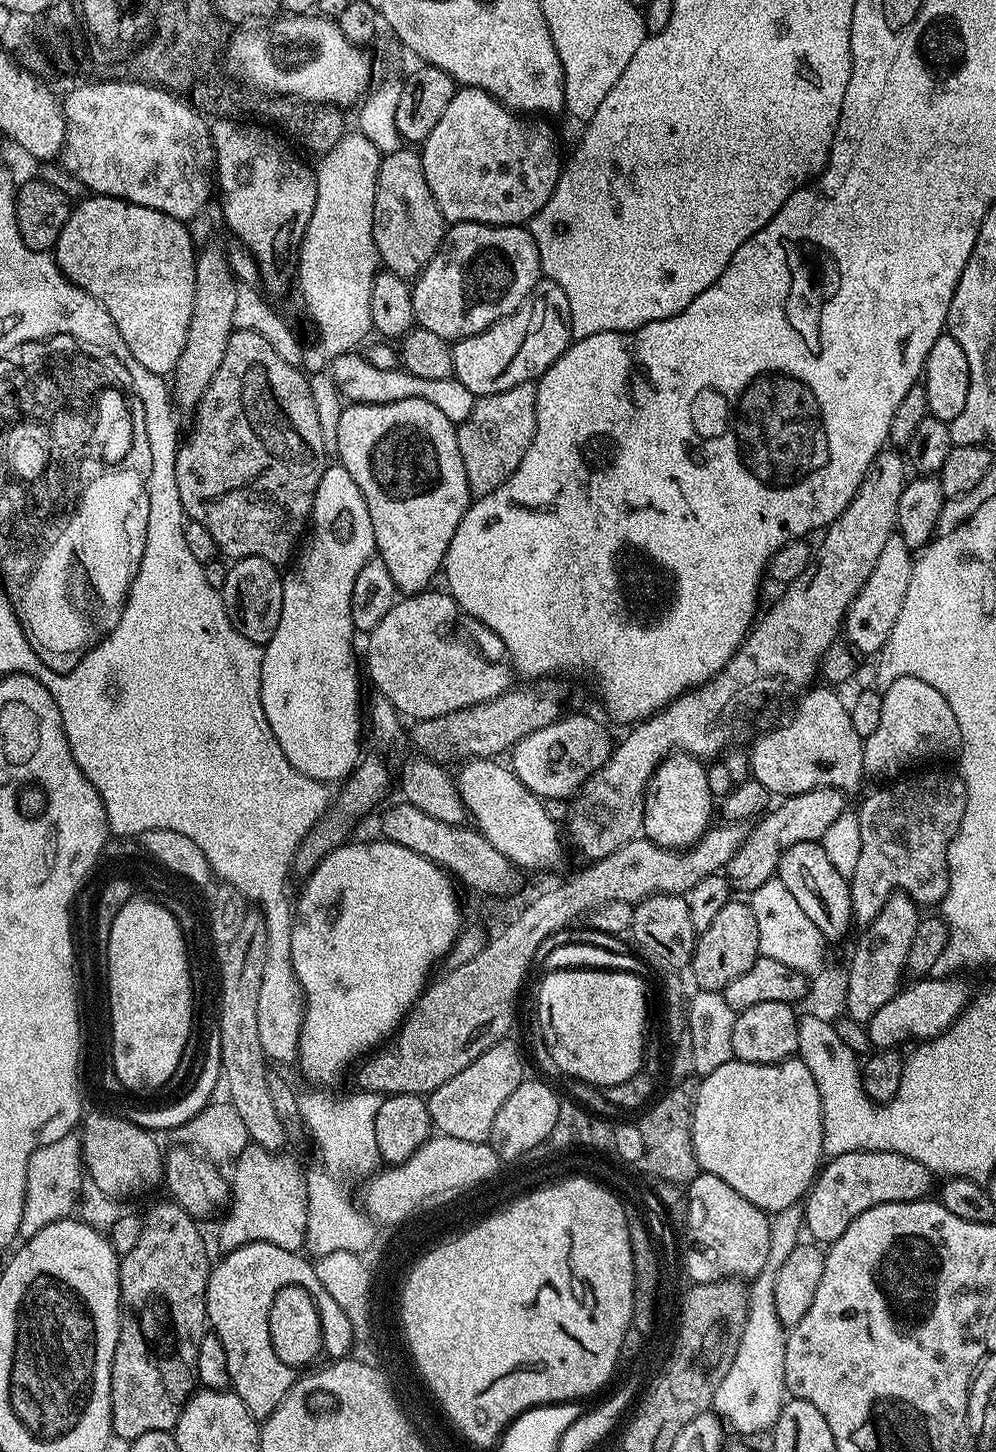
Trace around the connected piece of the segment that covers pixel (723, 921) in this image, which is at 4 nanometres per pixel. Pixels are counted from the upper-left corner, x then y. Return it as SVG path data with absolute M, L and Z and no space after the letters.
M733 898L726 906L722 906L714 922L710 922L710 926L706 926L701 934L690 965L690 973L696 979L697 989L723 993L724 988L734 982L734 978L746 974L746 970L754 966L756 957L760 955L758 921L754 919L754 910L751 903L744 901L743 904L739 899Z

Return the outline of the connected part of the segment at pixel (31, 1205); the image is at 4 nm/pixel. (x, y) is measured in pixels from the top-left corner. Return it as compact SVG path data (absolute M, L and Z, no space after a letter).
M69 1134L58 1138L58 1142L50 1142L34 1150L28 1163L28 1193L16 1236L21 1241L29 1240L38 1234L38 1230L71 1217L80 1199L80 1187L85 1177L84 1150L79 1135Z

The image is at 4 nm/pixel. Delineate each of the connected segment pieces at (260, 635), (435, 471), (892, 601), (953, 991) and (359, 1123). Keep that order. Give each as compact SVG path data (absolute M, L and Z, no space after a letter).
M242 558L228 564L226 582L222 589L224 609L238 634L250 638L250 642L265 645L278 630L278 618L282 618L282 590L284 577L277 565L266 562L266 558Z
M406 398L389 404L349 403L342 418L338 418L338 462L346 466L350 478L358 482L362 498L366 498L366 510L370 510L370 522L374 522L378 558L386 562L390 578L394 578L397 589L404 594L423 592L435 576L437 579L454 530L458 530L470 503L456 429L457 425L452 424L442 410L430 406L430 402L422 402L422 398Z
M900 535L886 538L882 554L878 554L878 563L874 565L874 570L870 570L870 578L866 578L862 590L858 590L854 602L848 608L848 615L844 617L843 635L848 635L847 643L860 656L875 657L884 649L886 638L890 638L890 630L894 630L894 622L898 622L902 601L906 598L906 586L910 586L913 563L913 553Z
M956 974L943 978L920 978L912 982L916 984L909 988L907 985L897 992L894 999L878 1010L878 1014L868 1019L866 1031L869 1042L873 1044L871 1047L876 1050L892 1050L902 1046L898 1044L906 1043L911 1036L917 1036L915 1039L923 1042L943 1034L968 1006L970 991L967 982L960 978Z
M301 1091L297 1098L298 1114L307 1129L311 1143L316 1143L316 1152L320 1155L322 1163L337 1164L340 1168L349 1168L350 1171L357 1172L360 1178L367 1178L371 1174L371 1168L381 1163L378 1138L374 1138L374 1118L378 1118L378 1106L382 1106L385 1097L379 1092L357 1091L355 1095L340 1101L328 1092Z

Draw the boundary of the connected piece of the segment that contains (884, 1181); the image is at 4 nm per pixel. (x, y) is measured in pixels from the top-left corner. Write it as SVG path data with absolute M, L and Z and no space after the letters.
M847 1152L831 1157L821 1167L802 1201L804 1228L821 1246L832 1244L866 1210L890 1202L914 1202L929 1195L933 1172L922 1162L906 1158L897 1152Z

